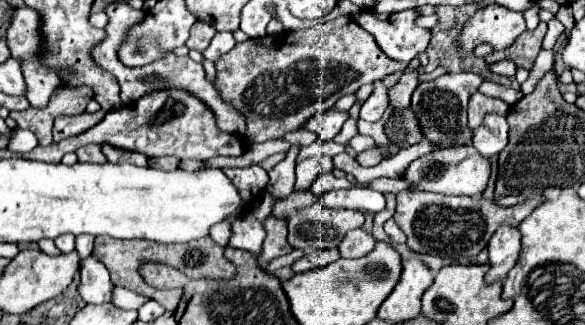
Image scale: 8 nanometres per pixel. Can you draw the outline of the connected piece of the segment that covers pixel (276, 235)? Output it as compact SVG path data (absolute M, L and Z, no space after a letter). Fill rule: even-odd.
M269 217L265 221L265 231L267 231L267 237L263 241L263 253L259 257L261 267L265 267L271 259L293 251L291 245L287 243L287 219Z

